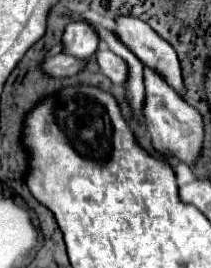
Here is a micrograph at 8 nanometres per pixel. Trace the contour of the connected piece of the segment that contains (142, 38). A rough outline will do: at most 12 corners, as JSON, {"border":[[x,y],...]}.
{"border":[[139,18],[115,32],[147,68],[185,96],[175,48]]}

